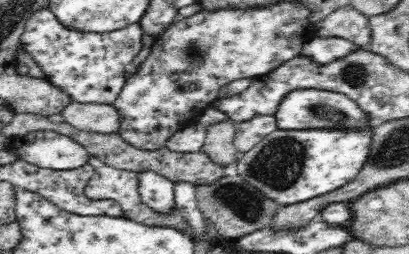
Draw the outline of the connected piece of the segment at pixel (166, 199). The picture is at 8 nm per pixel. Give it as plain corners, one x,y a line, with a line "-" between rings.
139,171
139,190
145,205
159,213
175,209
173,182
154,171

